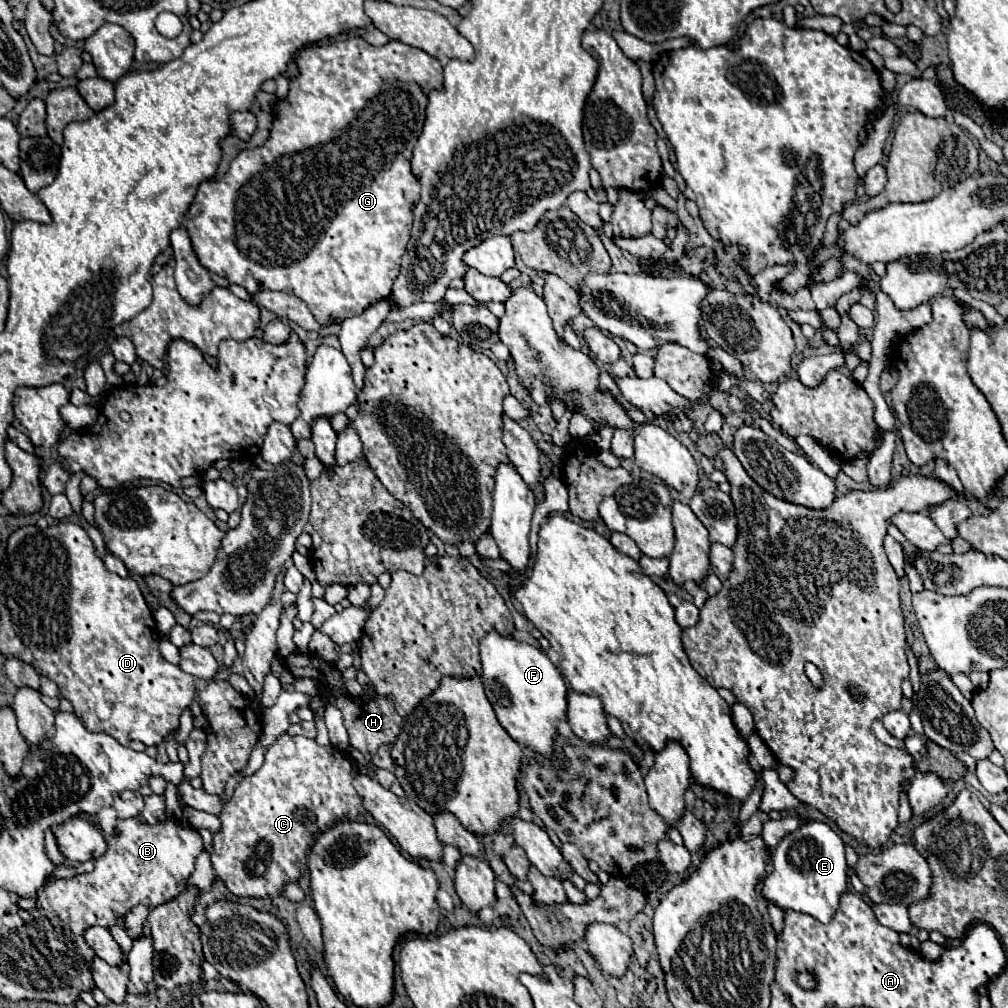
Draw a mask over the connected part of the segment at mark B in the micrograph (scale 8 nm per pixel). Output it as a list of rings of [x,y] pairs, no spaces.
[[[139,818],[119,820],[117,826],[113,828],[113,832],[109,834],[109,848],[107,848],[105,856],[101,856],[95,862],[93,872],[81,874],[81,876],[75,876],[69,880],[55,880],[53,884],[41,888],[37,908],[41,908],[45,912],[53,930],[57,930],[57,934],[61,934],[61,930],[65,930],[65,922],[75,922],[77,934],[79,934],[81,918],[85,914],[95,914],[99,904],[105,904],[105,900],[109,900],[113,896],[113,900],[121,900],[121,924],[123,924],[123,916],[129,912],[129,908],[133,908],[137,904],[155,908],[159,904],[169,902],[179,892],[183,892],[185,880],[195,870],[195,860],[201,852],[203,852],[203,842],[201,842],[201,836],[197,830],[185,830],[183,826],[177,826],[171,820],[157,822],[157,824],[147,824],[147,822],[141,822]]]

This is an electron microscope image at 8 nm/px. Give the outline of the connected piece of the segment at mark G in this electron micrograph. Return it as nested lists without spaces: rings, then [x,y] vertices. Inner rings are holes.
[[[363,38],[335,40],[329,44],[311,44],[297,52],[295,64],[299,74],[289,82],[287,98],[281,98],[273,104],[273,124],[269,138],[257,148],[243,148],[229,164],[227,172],[219,180],[203,180],[197,188],[195,200],[187,210],[187,232],[193,244],[193,250],[209,272],[227,278],[231,284],[243,286],[247,292],[257,294],[261,290],[279,290],[299,296],[311,310],[311,314],[325,326],[329,316],[335,316],[339,322],[351,316],[361,314],[367,306],[385,300],[391,294],[391,286],[401,270],[401,258],[407,250],[413,224],[413,208],[419,200],[419,178],[411,170],[411,156],[415,142],[421,134],[425,120],[427,94],[433,88],[443,88],[443,66],[437,58],[427,52],[407,46],[397,40],[389,40],[385,46],[371,46]]]

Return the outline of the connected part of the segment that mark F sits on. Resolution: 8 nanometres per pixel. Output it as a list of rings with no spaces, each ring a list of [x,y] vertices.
[[[489,632],[481,640],[481,682],[501,726],[513,740],[529,746],[541,756],[553,754],[557,722],[567,720],[567,684],[557,666],[539,648],[519,642],[513,636]]]

